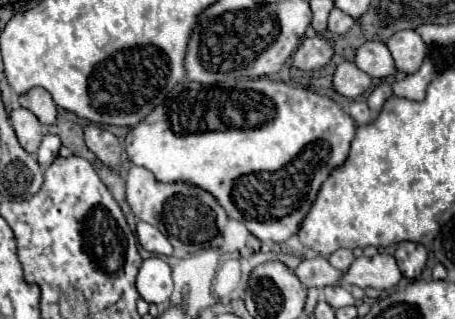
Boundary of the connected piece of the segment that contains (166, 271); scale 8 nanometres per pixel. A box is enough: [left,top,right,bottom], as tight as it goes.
[137,257,173,303]

